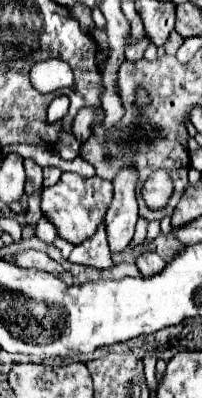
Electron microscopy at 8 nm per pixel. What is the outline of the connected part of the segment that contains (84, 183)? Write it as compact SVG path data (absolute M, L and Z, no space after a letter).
M64 172L60 180L42 192L42 212L58 226L58 236L66 238L74 244L80 244L88 236L96 232L96 226L102 222L106 214L106 206L110 204L112 182L102 180L98 176L84 178L76 172Z

